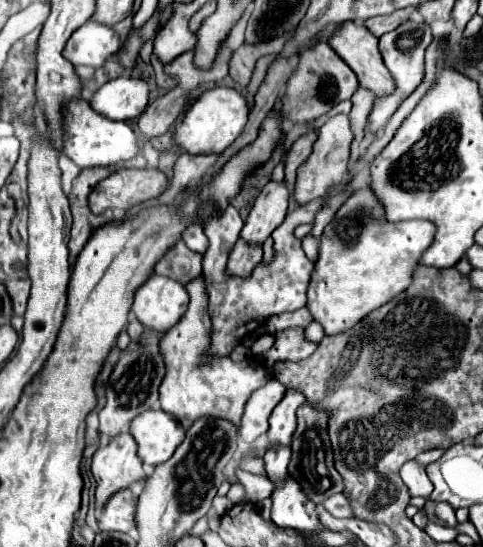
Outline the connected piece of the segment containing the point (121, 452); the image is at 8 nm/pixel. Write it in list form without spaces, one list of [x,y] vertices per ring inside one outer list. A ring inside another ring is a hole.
[[[124,431],[122,437],[108,441],[94,453],[92,475],[98,483],[96,487],[98,513],[102,513],[102,509],[106,507],[108,499],[114,493],[146,479],[142,461],[136,453],[136,441],[132,441],[132,435],[128,431]]]

